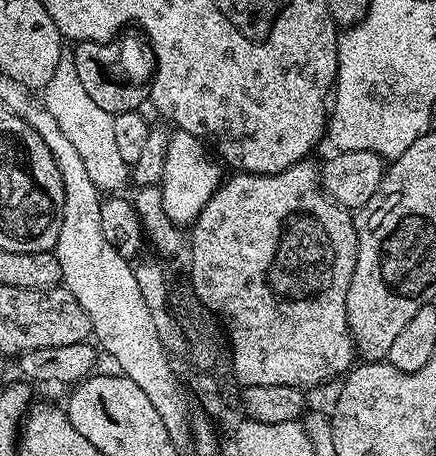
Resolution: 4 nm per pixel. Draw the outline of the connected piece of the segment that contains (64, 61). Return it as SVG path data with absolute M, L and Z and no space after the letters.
M65 53L57 61L57 69L53 69L53 77L49 77L46 87L41 91L41 102L49 109L49 114L57 121L61 133L69 139L73 149L81 153L81 161L85 161L85 169L93 185L99 187L103 193L119 193L123 186L129 183L129 165L121 158L115 134L113 121L115 116L110 115L101 105L96 105L89 97L89 93L81 85L77 74L77 65L70 54Z

